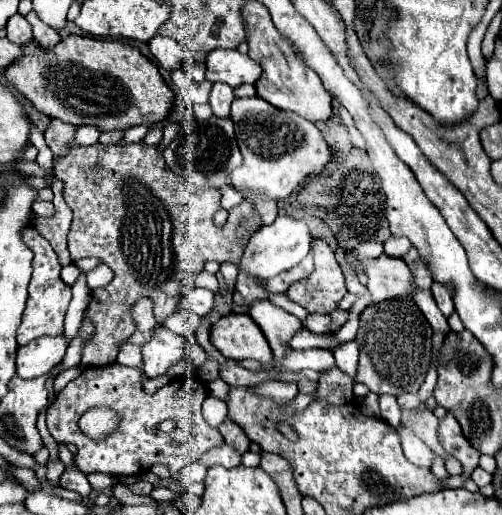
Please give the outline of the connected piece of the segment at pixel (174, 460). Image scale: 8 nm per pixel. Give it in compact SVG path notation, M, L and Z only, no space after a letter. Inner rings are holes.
M113 362L113 364L105 364L105 366L85 368L79 378L71 380L57 394L55 404L47 410L47 428L59 444L71 442L77 446L75 464L81 472L85 472L85 474L103 472L103 474L111 474L111 476L139 476L139 474L149 472L155 464L165 464L171 470L171 474L175 474L181 468L185 468L187 464L197 462L207 450L221 446L225 442L221 432L217 428L211 428L201 416L201 404L207 398L207 388L199 378L195 378L195 388L181 388L181 380L171 380L167 386L155 390L153 394L149 394L143 388L143 382L145 382L145 374L141 368L123 366L119 362ZM91 408L109 408L121 416L117 428L111 434L107 434L103 440L93 440L87 434L83 434L79 428L79 418ZM163 420L175 420L177 422L177 426L171 434L159 430L159 424Z

